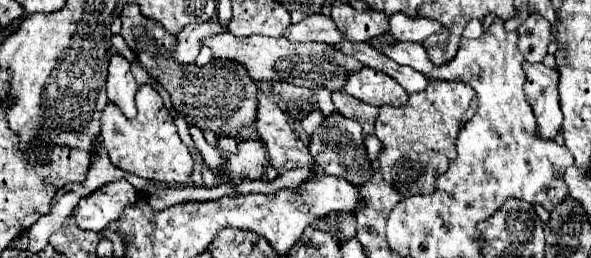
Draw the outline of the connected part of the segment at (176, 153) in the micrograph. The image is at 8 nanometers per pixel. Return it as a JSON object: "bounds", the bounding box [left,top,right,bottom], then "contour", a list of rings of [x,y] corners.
{"bounds":[100,86,192,186],"contour":[[[142,86],[136,94],[136,104],[138,114],[132,120],[126,118],[114,104],[108,104],[102,112],[100,140],[108,148],[110,162],[150,182],[158,182],[164,186],[184,186],[192,176],[192,156],[188,148],[182,144],[172,116],[164,108],[162,96],[152,86]]]}

